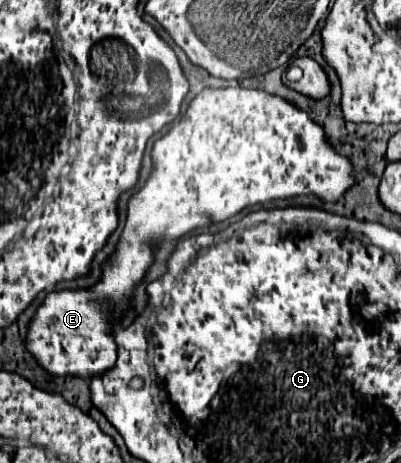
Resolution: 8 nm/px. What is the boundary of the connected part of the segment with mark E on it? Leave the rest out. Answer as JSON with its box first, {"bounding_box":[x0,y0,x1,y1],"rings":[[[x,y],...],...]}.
{"bounding_box":[27,90,353,380],"rings":[[[203,90],[189,104],[187,114],[183,114],[179,122],[175,122],[171,130],[155,142],[153,158],[155,170],[149,182],[143,186],[143,192],[135,194],[129,202],[129,216],[119,252],[103,268],[101,282],[91,290],[61,290],[49,294],[45,298],[45,304],[37,310],[33,322],[29,324],[27,350],[35,354],[39,364],[55,376],[75,374],[89,380],[91,376],[101,376],[105,370],[113,368],[117,360],[117,344],[111,336],[113,320],[123,314],[125,298],[131,296],[135,282],[141,280],[141,274],[149,270],[151,242],[159,242],[163,238],[180,238],[193,231],[193,228],[205,228],[211,222],[227,220],[245,208],[277,198],[315,194],[325,202],[335,202],[353,184],[353,176],[349,174],[349,160],[341,158],[341,154],[337,154],[325,142],[325,132],[321,130],[321,126],[309,120],[303,110],[297,110],[297,106],[263,90]]]}

